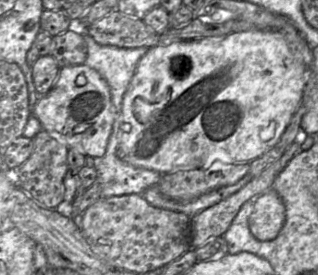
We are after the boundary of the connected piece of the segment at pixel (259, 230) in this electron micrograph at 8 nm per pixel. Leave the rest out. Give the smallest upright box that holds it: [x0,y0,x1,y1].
[248,189,285,241]

